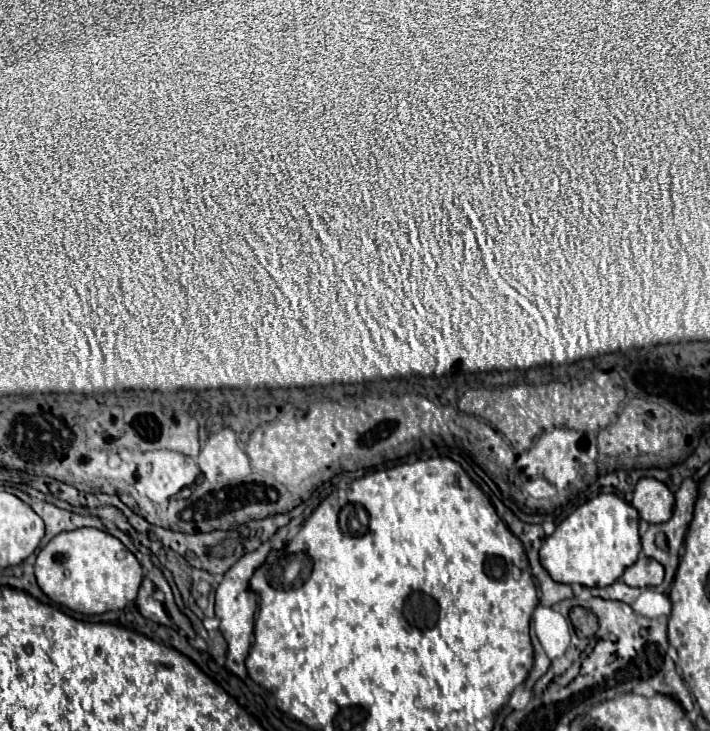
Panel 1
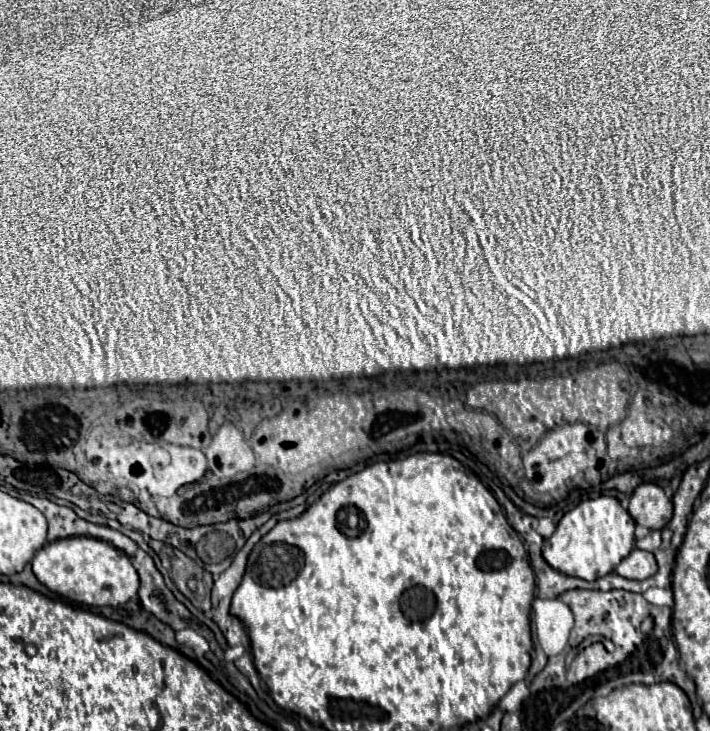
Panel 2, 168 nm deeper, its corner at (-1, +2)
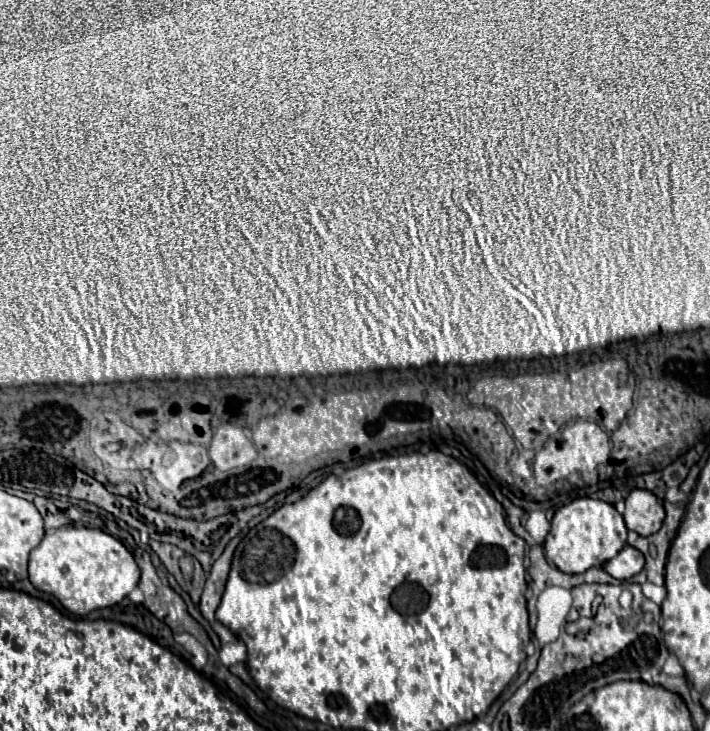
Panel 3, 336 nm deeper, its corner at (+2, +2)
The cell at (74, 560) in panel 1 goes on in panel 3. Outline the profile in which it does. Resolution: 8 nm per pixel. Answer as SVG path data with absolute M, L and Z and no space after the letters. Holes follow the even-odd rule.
M58 528L52 536L46 534L38 548L32 550L28 562L30 582L58 598L66 610L84 616L98 608L108 608L122 602L138 584L140 568L126 546L102 530L90 528Z

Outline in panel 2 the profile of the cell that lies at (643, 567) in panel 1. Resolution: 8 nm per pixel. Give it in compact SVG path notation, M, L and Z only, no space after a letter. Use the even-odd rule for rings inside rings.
M633 548L629 552L629 556L623 558L621 564L615 568L615 572L619 576L629 578L629 580L645 580L645 578L653 576L655 570L657 570L655 556L651 552L639 550L639 548Z

